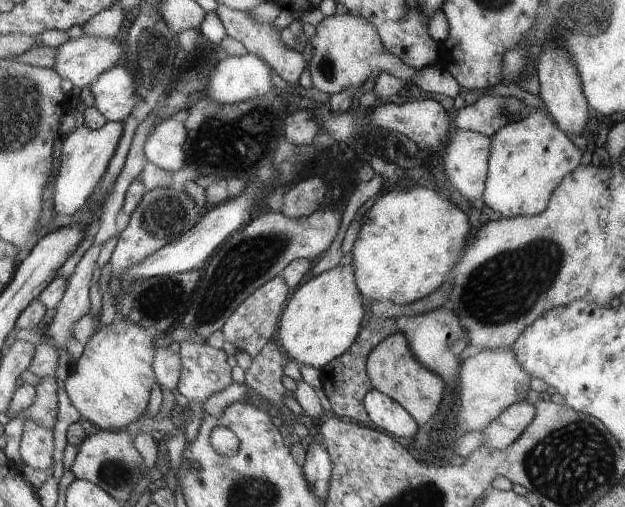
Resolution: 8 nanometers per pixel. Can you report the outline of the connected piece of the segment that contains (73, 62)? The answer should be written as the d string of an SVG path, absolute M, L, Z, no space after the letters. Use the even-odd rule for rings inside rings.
M113 37L69 39L57 49L59 55L53 69L81 89L93 85L103 73L117 67L123 55L127 55L121 43Z

